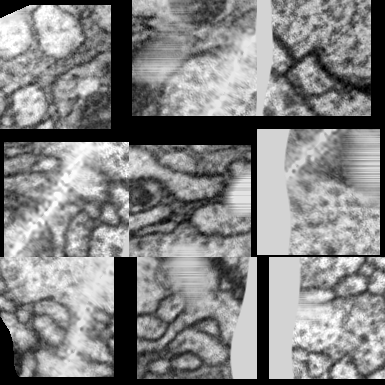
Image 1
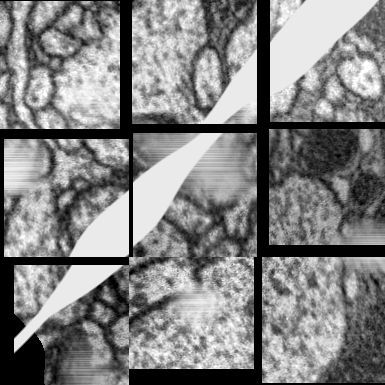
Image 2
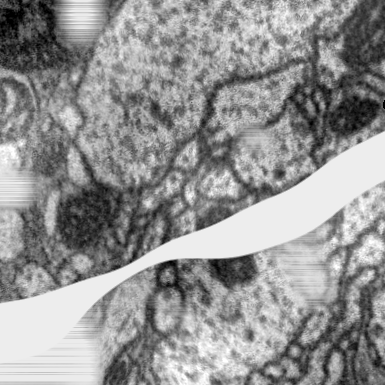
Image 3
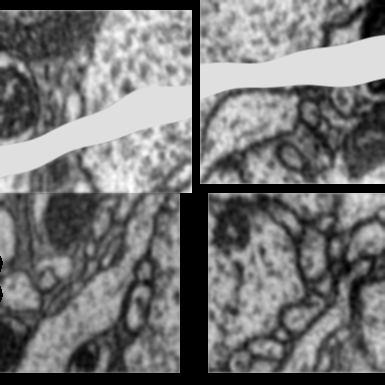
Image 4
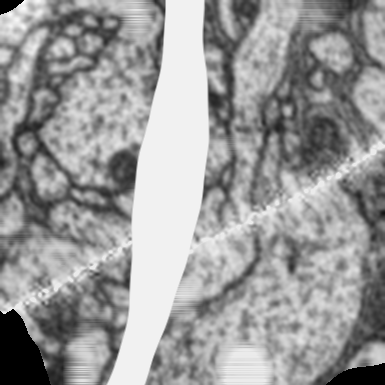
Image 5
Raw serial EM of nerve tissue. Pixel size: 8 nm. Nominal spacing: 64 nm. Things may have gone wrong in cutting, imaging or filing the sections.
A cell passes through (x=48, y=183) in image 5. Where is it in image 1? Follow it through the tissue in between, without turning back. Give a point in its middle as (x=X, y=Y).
(x=170, y=308)

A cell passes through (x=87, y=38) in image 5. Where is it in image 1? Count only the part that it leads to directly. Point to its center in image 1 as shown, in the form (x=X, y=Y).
(x=59, y=314)

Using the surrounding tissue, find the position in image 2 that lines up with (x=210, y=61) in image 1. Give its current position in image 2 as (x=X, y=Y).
(x=341, y=224)

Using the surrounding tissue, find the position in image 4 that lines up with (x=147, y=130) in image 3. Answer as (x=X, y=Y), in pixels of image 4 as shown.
(x=147, y=147)

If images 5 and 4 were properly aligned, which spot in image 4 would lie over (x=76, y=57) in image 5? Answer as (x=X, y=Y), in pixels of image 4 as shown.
(x=249, y=352)

